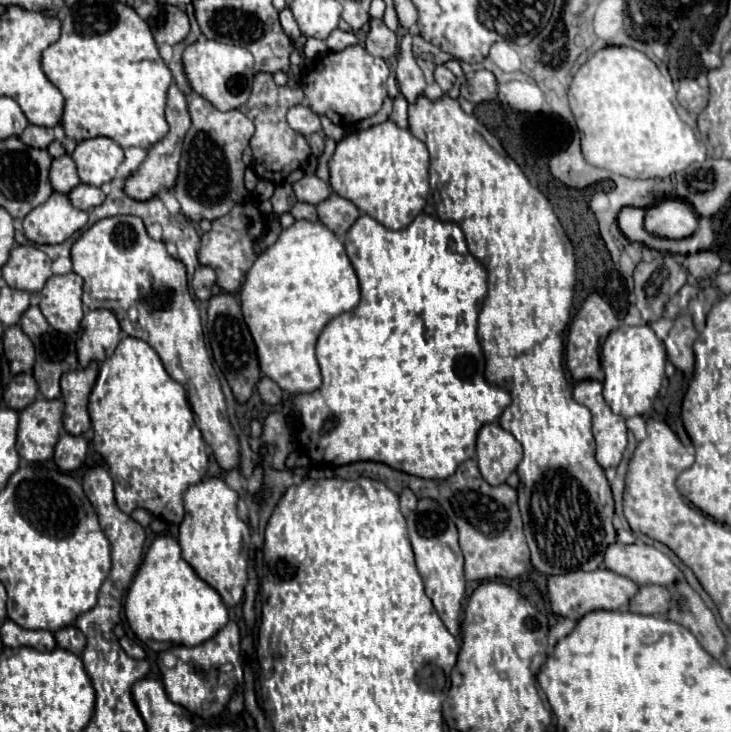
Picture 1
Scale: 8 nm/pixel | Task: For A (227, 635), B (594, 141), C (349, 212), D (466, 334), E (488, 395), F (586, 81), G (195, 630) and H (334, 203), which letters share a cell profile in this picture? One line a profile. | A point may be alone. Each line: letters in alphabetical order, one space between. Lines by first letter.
A
B F
C H
D E
G

